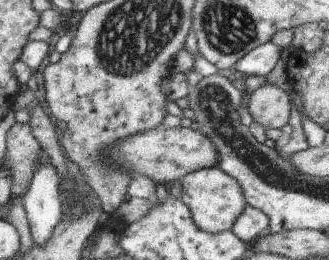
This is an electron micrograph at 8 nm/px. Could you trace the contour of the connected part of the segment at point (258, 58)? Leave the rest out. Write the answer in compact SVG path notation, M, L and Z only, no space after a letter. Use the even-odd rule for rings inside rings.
M272 41L261 44L255 51L248 53L236 66L247 76L268 76L280 58L280 50Z

